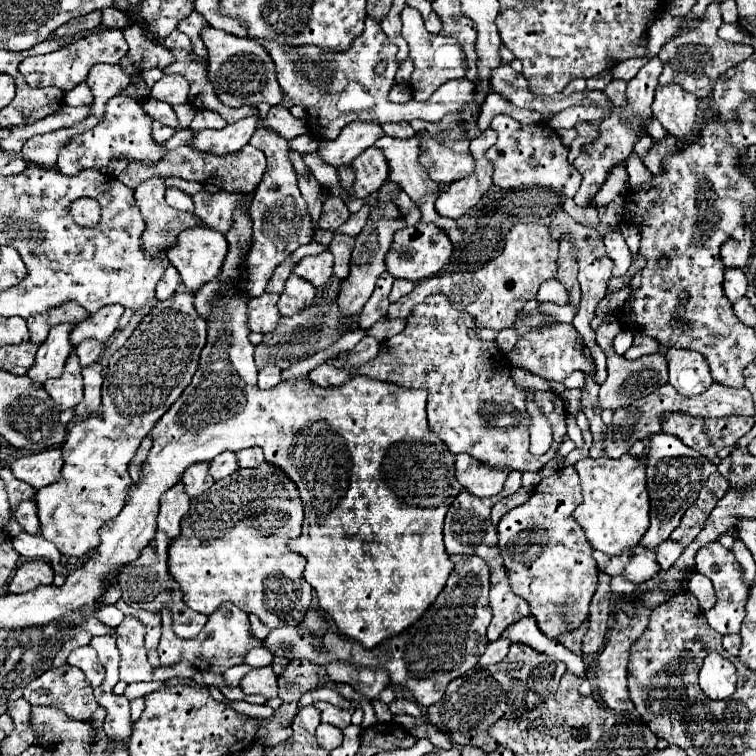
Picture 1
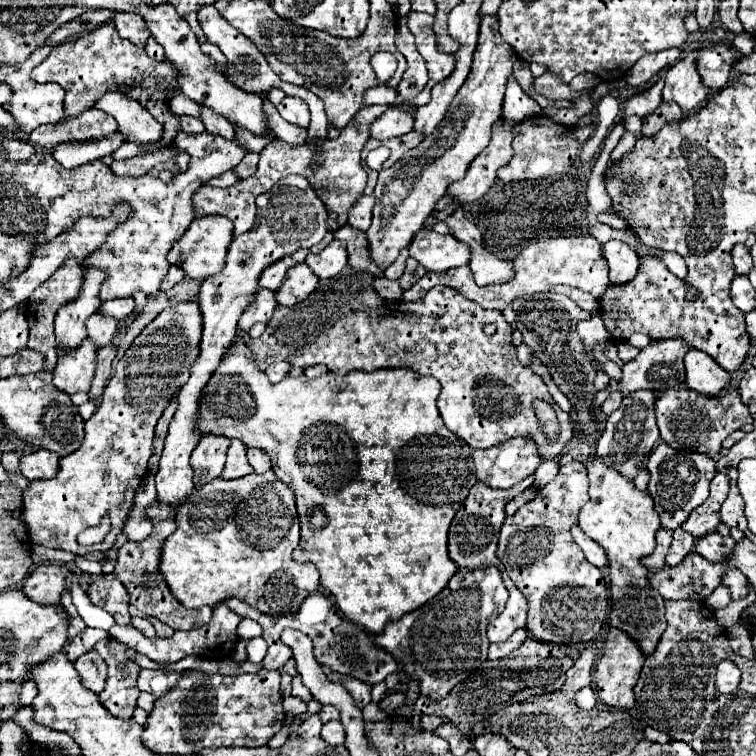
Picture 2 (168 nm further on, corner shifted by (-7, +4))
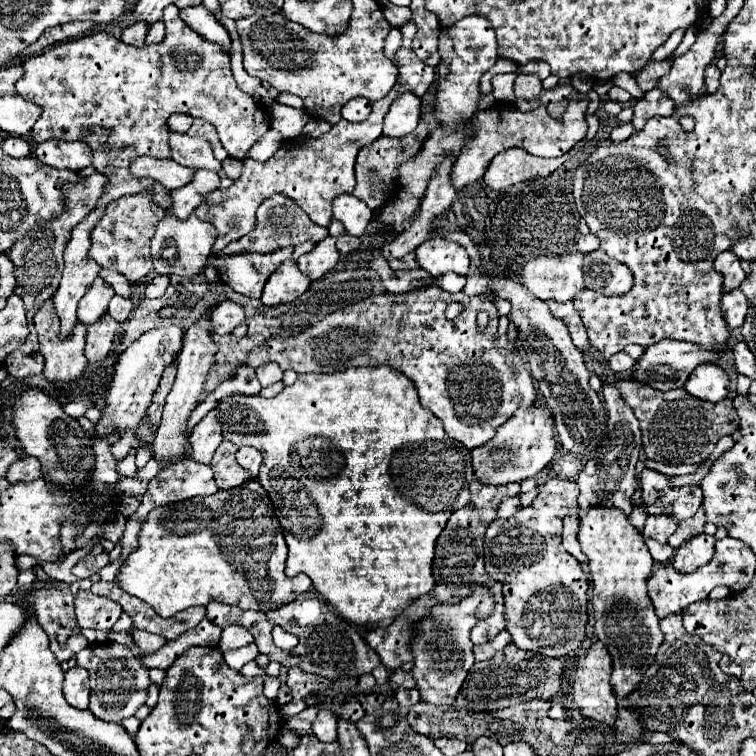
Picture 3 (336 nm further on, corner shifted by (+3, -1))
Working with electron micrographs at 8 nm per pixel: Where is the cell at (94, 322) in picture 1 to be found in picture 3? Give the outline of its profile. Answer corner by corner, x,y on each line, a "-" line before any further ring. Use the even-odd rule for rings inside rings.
114,295
112,301
110,301
110,305
108,305
108,313
116,321
126,321
128,315
130,315
130,311
132,311
132,307
134,307
134,303
130,299
124,299
120,295

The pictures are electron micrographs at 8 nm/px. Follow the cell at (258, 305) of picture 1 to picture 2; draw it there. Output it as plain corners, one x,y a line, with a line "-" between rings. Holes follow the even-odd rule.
266,288
256,290
254,300
246,306
244,314
238,320
238,330
248,332
250,326
256,324
256,322
264,322
266,324
272,318
272,312
274,312
276,304
278,304
276,302
276,294
272,290
266,290

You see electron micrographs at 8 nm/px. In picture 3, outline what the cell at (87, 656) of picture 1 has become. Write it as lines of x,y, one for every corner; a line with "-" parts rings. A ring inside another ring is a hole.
72,667
66,671
66,681
64,681
64,697
72,707
86,709
88,707
88,695
90,695
90,685
88,685
88,673
82,667

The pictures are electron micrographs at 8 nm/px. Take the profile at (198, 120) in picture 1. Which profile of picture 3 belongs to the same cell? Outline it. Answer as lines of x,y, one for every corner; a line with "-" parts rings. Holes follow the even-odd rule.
194,119
192,127
188,129
188,135
190,135
190,137
204,137
204,139
210,143
210,147
212,147
216,159
224,161
224,159
228,157
226,151
224,151
224,147
222,147
222,143
220,143
220,139
218,139
218,133
216,133
214,125
210,125
208,121
204,121
204,119

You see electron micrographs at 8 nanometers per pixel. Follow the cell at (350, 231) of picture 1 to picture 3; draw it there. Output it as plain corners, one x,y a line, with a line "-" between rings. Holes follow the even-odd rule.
338,195
332,205
334,219
342,221
350,235
362,235
372,219
372,209
354,195

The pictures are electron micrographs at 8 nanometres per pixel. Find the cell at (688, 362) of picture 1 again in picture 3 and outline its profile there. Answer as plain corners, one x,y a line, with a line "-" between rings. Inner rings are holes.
702,363
690,373
684,389
698,399
716,403
728,395
728,375
714,363

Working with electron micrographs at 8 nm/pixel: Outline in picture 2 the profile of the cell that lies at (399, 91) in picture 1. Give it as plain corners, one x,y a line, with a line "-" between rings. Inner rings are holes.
380,84
376,88
370,88
364,96
364,106
374,106
374,104
392,104
396,100
396,90

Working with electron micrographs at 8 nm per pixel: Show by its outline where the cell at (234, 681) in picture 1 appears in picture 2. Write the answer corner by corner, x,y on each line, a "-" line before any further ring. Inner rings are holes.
316,590
312,592
300,606
298,612
294,614
288,614
288,616
268,616
268,614
262,614
260,610
254,610
252,606
236,600
236,598
228,598
224,600
224,604
234,612
238,614
240,618
252,618
256,620
262,628
264,628
264,640
268,642
268,654
266,658
262,660
264,668
268,670
278,670
282,668
290,658
292,658
292,650
282,644
280,640
280,632
284,628
296,628
296,630
302,630
304,634
308,634
314,642
314,658
318,664
322,666
328,666
332,668
334,672
340,672
340,674
350,674
366,684
378,684
382,682
388,674
396,672
396,662
392,658
392,654
388,654
386,650
380,650
378,646
374,646
372,642
372,636
362,630
362,626
356,626
352,624
348,618
342,618
332,602
330,596
326,596
324,592

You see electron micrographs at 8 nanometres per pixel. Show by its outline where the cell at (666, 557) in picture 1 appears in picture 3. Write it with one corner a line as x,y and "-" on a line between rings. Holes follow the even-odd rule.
648,539
646,545
648,545
648,549
650,549
650,553
652,553
652,559
654,559
656,563
668,563
668,561
674,557
674,549
672,549
668,543
660,545
660,543
654,543
652,539

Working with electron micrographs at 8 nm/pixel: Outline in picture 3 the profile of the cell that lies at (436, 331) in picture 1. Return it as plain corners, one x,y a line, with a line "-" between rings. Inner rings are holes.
430,285
430,287
420,287
402,295
382,293
376,297
368,297
360,303
348,305
344,309
338,309
332,315
318,321
316,325
304,329
296,337
270,339
266,341
266,345
256,347
248,355
248,365
256,369
260,365
274,361
282,369
294,369
298,373
334,373
340,363
342,367
390,365
416,383
420,403
426,409
430,409
438,419
442,419
446,435
460,441
464,447
474,449
488,443
496,435
496,429
502,423
506,423
506,419
510,419
516,413
516,409
530,409
536,401
536,387
530,373
526,371
522,357
506,347
504,337
494,339
496,327
498,327
498,311
492,303
486,303
478,297
468,297
466,293
452,295
442,291
440,287
-
452,301
462,303
464,311
450,321
444,317
444,311
-
482,309
488,313
490,321
488,321
488,331
478,335
476,315

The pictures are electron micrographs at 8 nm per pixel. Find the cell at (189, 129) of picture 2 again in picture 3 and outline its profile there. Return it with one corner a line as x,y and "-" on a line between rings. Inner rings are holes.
170,133
170,151
172,159
190,169
212,169
220,171
222,163
212,155
210,145
204,139
194,139
186,133

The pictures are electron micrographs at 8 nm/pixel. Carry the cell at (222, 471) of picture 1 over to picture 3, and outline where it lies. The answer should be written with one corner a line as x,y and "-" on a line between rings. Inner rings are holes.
222,441
214,453
212,469
214,469
214,481
220,489
232,489
232,487
238,487
244,481
252,479
252,475
244,467
238,465
236,451
238,451
238,447
234,443

